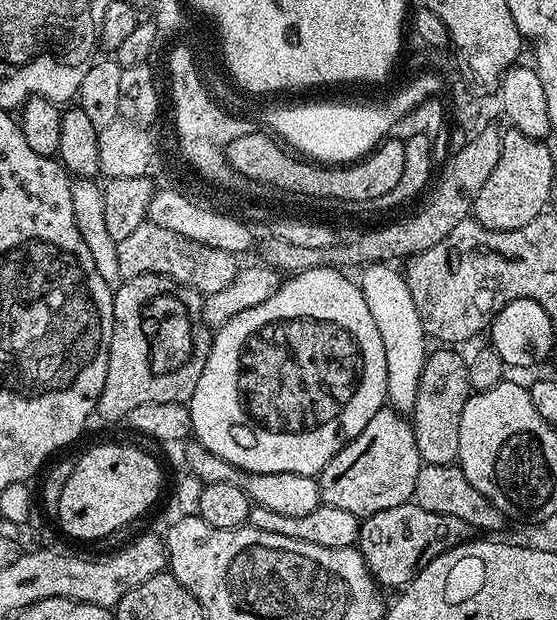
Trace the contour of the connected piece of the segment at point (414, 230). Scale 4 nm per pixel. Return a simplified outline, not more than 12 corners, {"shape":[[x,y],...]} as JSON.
{"shape":[[486,126],[450,159],[434,195],[403,226],[354,240],[354,258],[400,260],[440,244],[471,217],[500,160]]}

